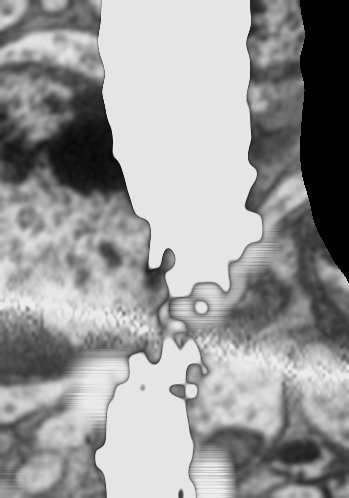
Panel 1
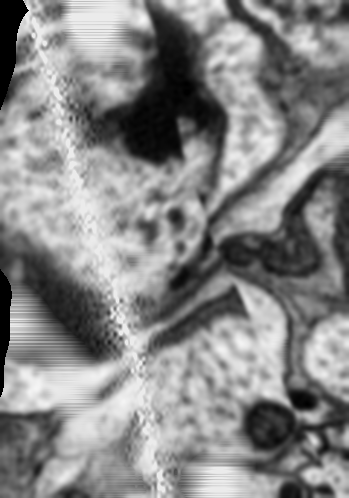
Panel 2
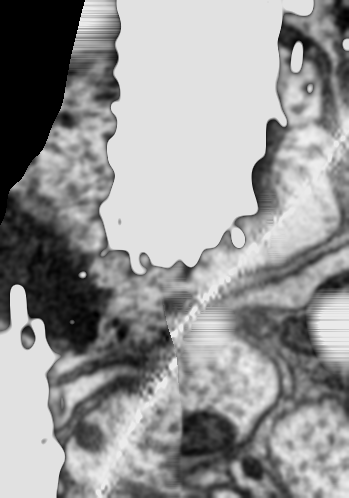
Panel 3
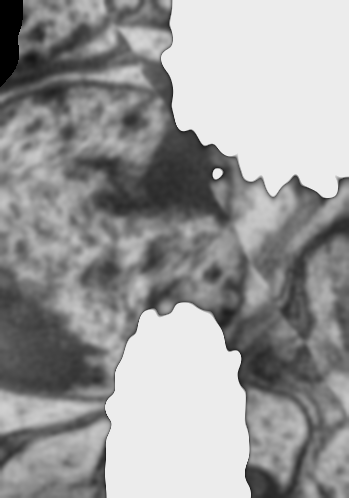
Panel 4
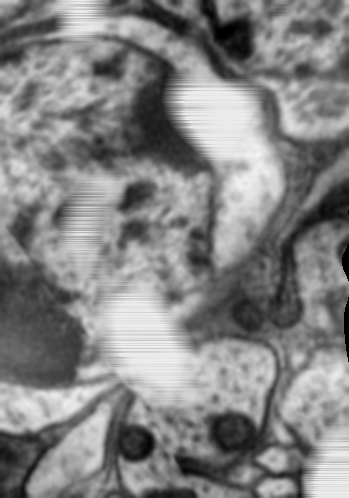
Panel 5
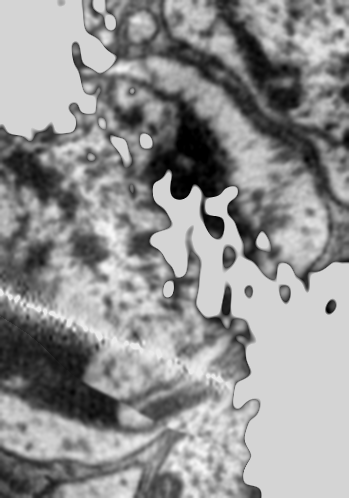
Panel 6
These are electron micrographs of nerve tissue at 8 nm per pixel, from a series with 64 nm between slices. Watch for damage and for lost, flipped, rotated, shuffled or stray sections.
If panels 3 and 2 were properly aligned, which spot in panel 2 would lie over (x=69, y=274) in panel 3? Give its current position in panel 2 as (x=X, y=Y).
(x=70, y=294)

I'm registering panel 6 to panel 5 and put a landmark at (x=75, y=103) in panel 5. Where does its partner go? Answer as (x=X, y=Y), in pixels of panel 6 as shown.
(x=91, y=146)

